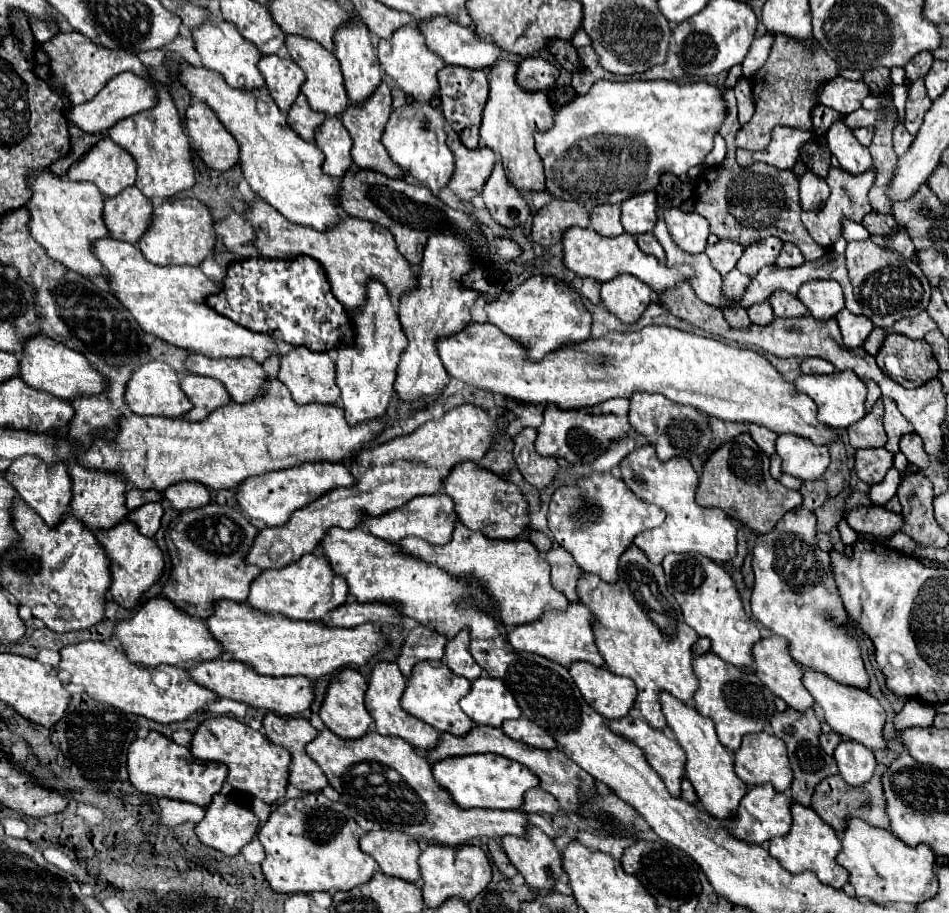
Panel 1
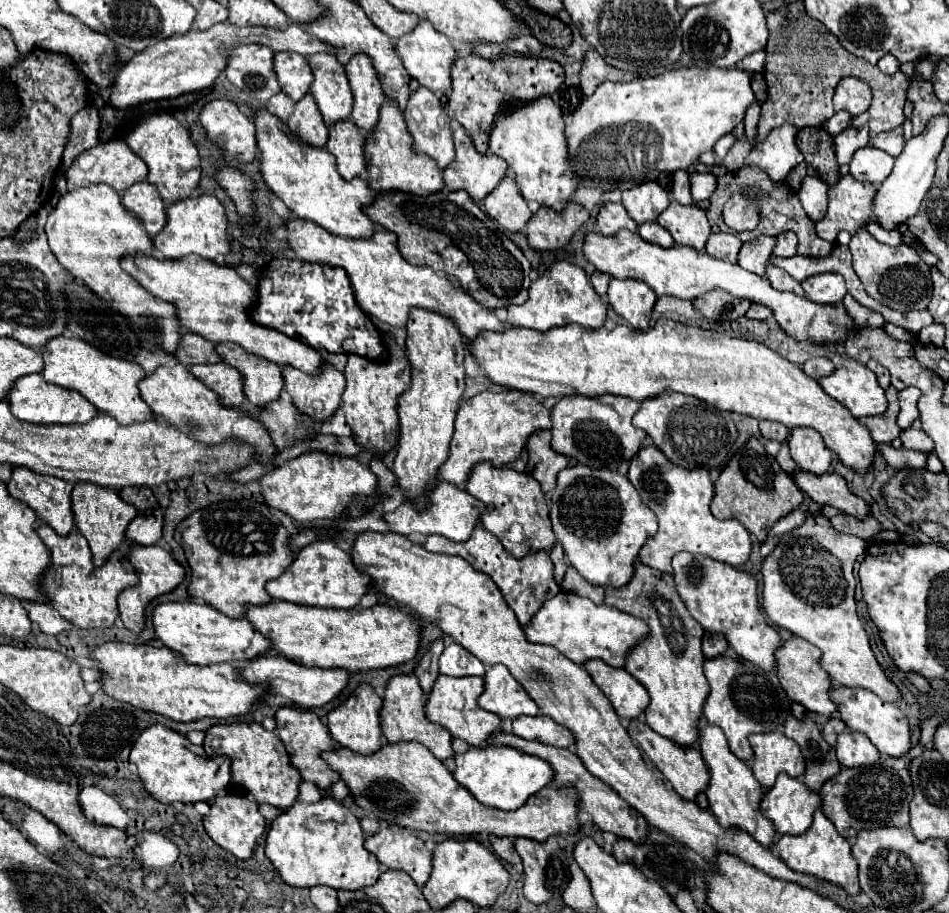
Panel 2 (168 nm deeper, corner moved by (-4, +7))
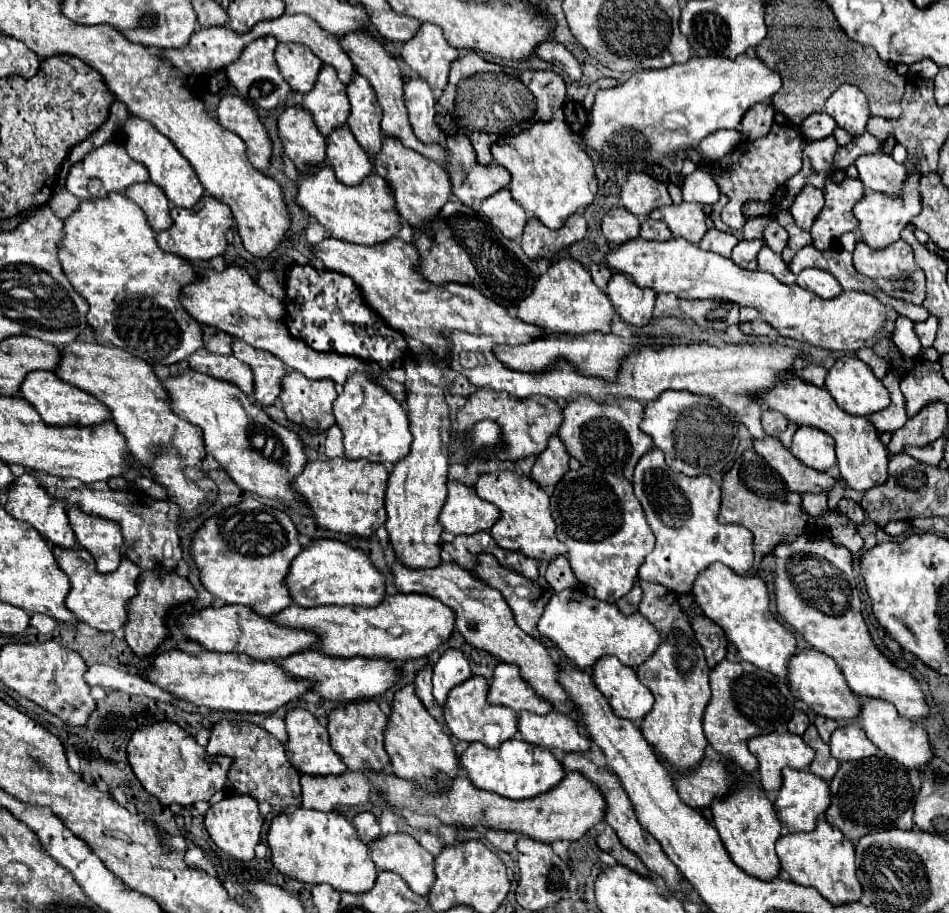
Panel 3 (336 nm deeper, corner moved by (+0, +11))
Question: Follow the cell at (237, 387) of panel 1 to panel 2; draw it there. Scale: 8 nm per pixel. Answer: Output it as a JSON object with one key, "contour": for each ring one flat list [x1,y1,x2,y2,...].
{"contour":[[234,343,218,345,216,353,222,357,224,363,240,371,244,379,244,395,252,405,262,407,264,403,278,399,284,387,284,379,282,379,282,369,276,363,250,355]]}

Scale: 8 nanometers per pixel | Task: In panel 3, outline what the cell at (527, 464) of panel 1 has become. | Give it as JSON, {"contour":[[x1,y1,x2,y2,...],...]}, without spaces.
{"contour":[[558,435,550,437,550,443,546,447,546,451,542,451,532,467,532,477,540,487,548,487,548,485,556,485,562,475,568,471,568,461,570,455,562,443,562,439]]}

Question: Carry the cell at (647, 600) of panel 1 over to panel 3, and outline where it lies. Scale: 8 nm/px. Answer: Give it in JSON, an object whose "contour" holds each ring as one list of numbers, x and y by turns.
{"contour":[[640,579,638,583,644,591,644,599,638,611,660,631,662,637,662,645,656,655,636,669,640,681,652,691,656,699,652,711,642,719,642,733,648,743,654,745,658,755,672,767,672,771,684,775,700,765,704,759,704,749,708,747,702,731,702,715,710,701,710,669,706,665,704,651,694,637,690,621,680,609,678,595,656,583,646,583]]}

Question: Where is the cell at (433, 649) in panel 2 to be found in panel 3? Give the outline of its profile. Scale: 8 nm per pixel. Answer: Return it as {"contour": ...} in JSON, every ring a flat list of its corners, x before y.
{"contour":[[426,667,426,669,422,669,422,671,416,675,416,681,414,681,416,695,418,695,418,699,424,703,426,709,430,709,430,707,434,705,434,697,432,697,432,691,430,691,430,683,432,683,432,671]]}

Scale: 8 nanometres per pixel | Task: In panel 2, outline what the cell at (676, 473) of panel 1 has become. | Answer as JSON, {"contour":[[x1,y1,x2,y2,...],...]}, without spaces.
{"contour":[[644,445,636,457,630,461,628,479,638,489,642,501,656,513,658,517,658,533,650,537,642,549,640,549,640,561,672,573,670,559,678,551,690,551,690,553,702,553,716,561,728,563,732,567,742,565,752,549,750,535,738,521,718,521,710,513,710,499,714,495,714,487,710,481,710,475,706,469,682,469,674,463,670,463,662,451,658,451,654,445]]}

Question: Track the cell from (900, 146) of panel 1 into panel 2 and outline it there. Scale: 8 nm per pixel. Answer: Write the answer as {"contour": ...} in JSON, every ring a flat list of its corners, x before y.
{"contour":[[898,127,894,131,876,135,876,137,870,139,870,145,886,151,892,157,898,157,902,153,902,149,904,149,904,131,902,131,902,127]]}

